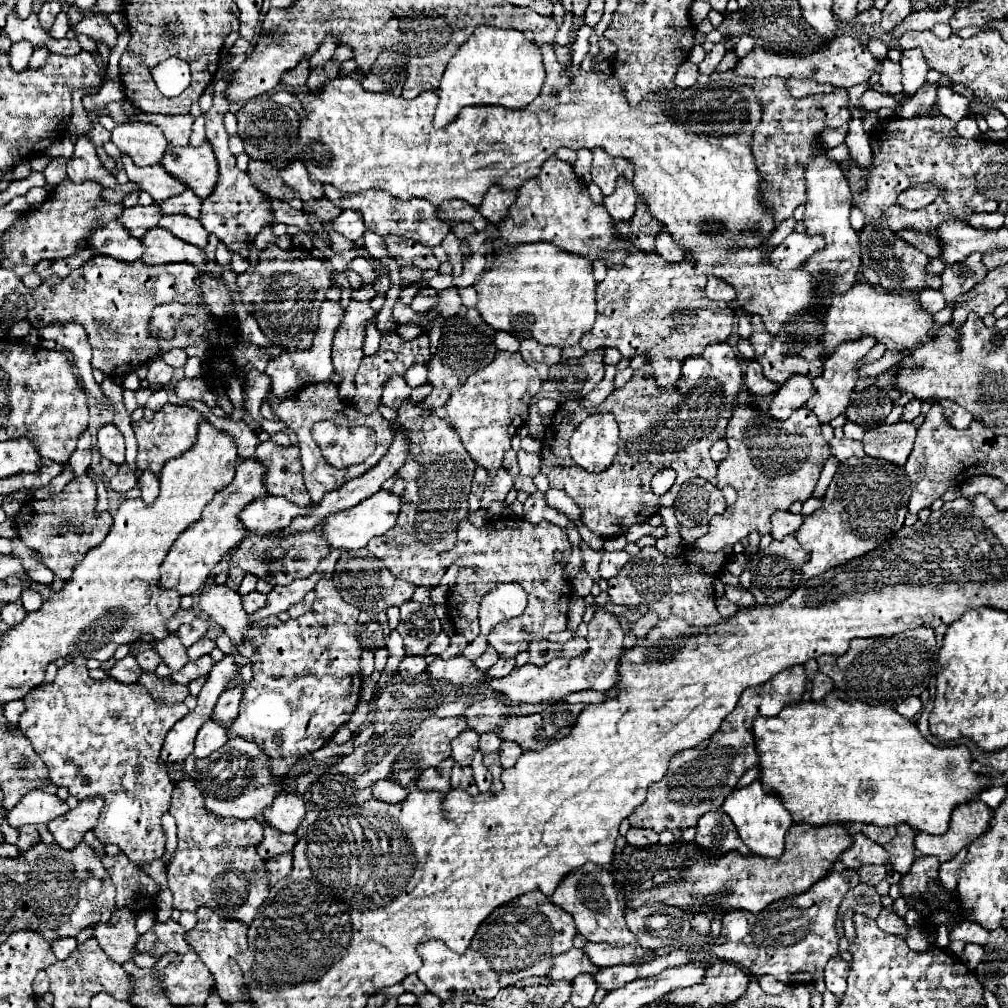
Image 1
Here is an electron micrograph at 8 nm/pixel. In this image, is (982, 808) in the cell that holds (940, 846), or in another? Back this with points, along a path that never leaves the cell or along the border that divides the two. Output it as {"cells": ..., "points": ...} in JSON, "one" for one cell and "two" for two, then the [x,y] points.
{"cells":"one","points":[[963,830]]}

